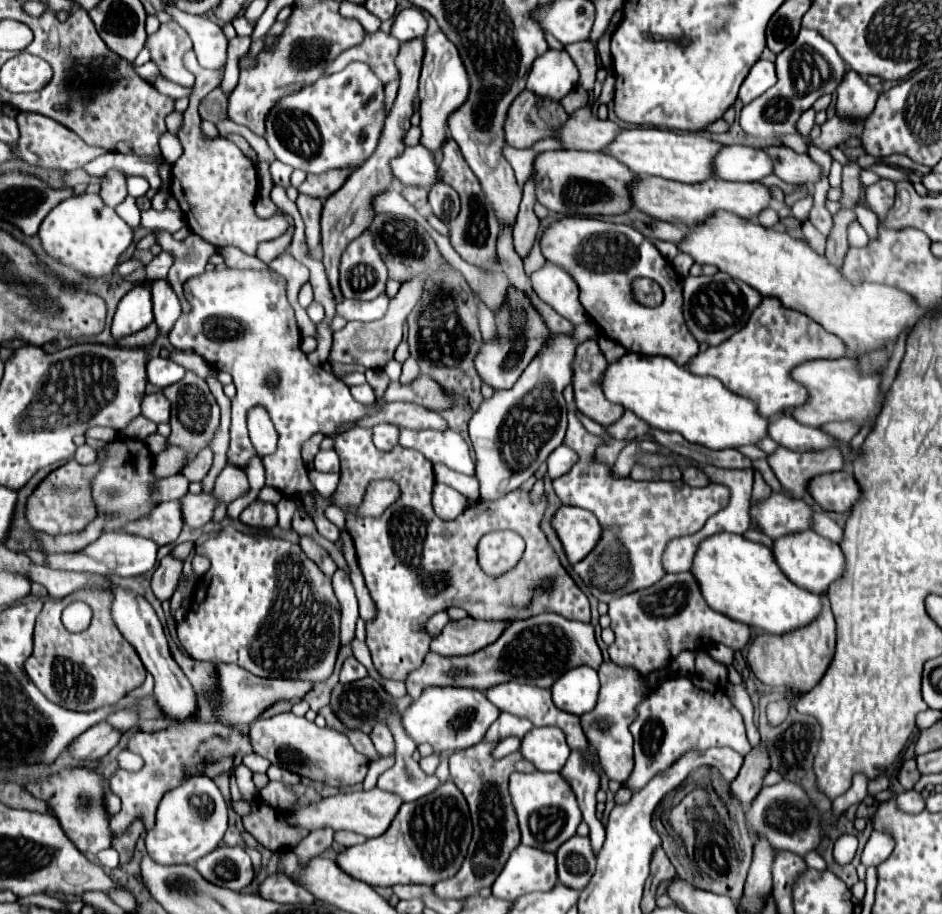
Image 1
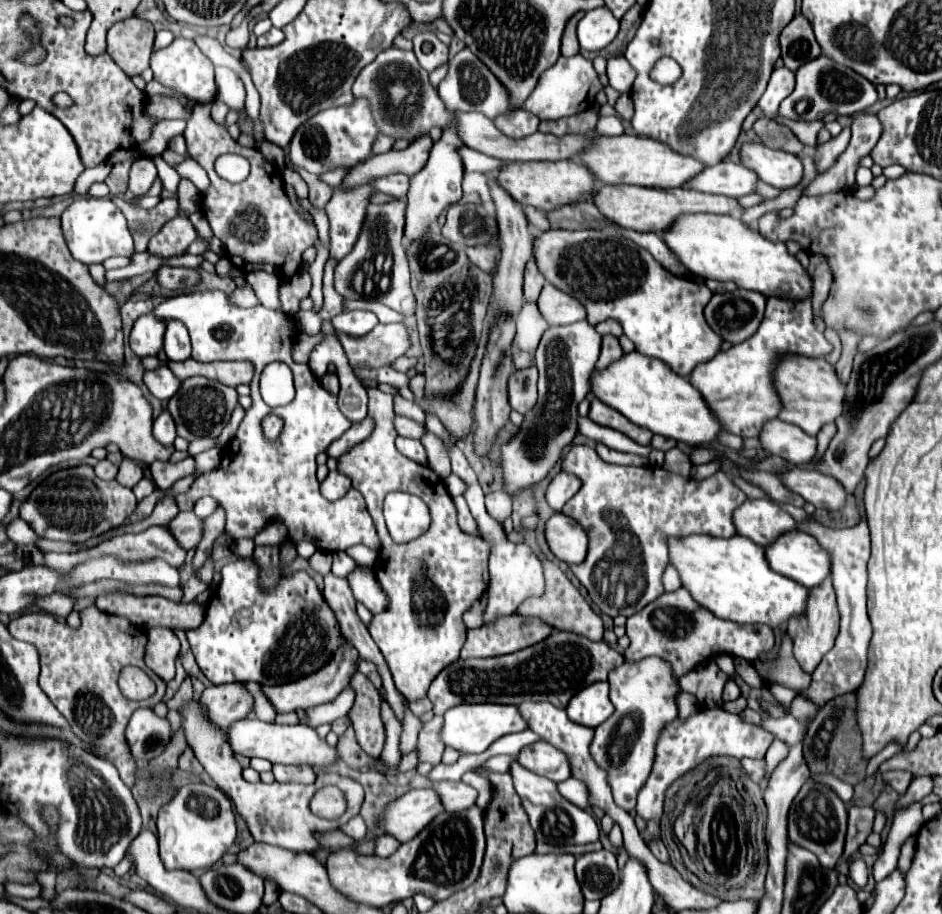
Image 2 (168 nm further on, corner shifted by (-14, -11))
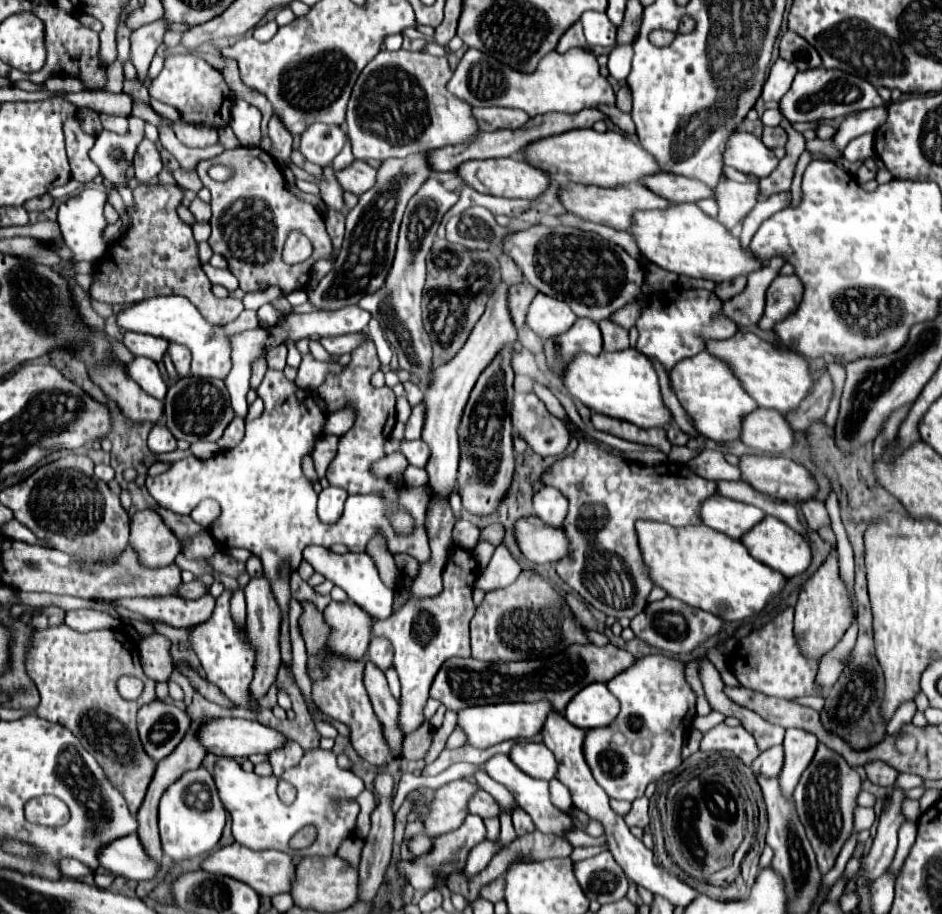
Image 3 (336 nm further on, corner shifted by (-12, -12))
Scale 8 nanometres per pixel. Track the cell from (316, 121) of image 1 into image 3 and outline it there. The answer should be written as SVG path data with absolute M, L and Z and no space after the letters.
M312 124L300 140L300 152L306 160L318 166L330 166L340 154L348 136L340 126L332 124Z

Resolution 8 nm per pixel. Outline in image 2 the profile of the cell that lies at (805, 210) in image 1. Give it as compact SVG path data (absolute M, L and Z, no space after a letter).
M786 67L774 69L770 83L758 101L758 107L762 109L764 117L774 121L776 113L778 113L778 105L782 103L782 99L786 99L790 95L792 89L794 89L794 73L788 71Z

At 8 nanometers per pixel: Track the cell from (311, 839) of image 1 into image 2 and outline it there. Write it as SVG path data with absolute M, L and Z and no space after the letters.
M356 815L354 819L350 819L348 823L344 823L342 827L340 827L340 831L344 833L344 835L348 835L348 837L352 837L352 839L362 839L364 835L366 835L366 823L364 823L364 819L360 817L360 815Z

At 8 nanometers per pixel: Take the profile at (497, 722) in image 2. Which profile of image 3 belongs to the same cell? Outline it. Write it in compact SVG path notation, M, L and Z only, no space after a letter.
M548 700L538 702L504 702L504 704L490 704L490 706L472 706L458 712L458 724L464 728L468 736L468 744L476 748L486 748L498 744L502 740L516 740L516 738L532 738L536 736L548 714L556 712Z

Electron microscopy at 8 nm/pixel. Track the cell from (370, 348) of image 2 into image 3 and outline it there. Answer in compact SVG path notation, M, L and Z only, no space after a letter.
M346 334L346 336L334 336L334 338L320 338L320 344L326 348L328 354L342 356L352 352L358 344L364 342L362 334Z

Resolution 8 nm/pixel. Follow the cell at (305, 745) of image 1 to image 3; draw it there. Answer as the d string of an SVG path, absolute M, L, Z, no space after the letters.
M210 718L202 720L198 728L198 742L216 756L230 756L230 758L248 758L250 754L270 754L274 748L284 744L286 736L270 726L260 724L258 720L242 720L242 718Z

